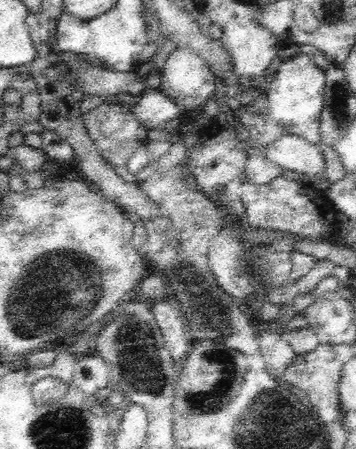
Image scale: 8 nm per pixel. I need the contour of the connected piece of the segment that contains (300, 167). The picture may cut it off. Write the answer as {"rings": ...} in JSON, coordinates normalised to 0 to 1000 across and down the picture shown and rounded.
{"rings":[[[789,301],[778,314],[767,314],[744,350],[795,379],[831,381],[865,390],[874,399],[888,392],[913,392],[913,345],[902,336],[896,318],[865,316],[837,301]]]}

